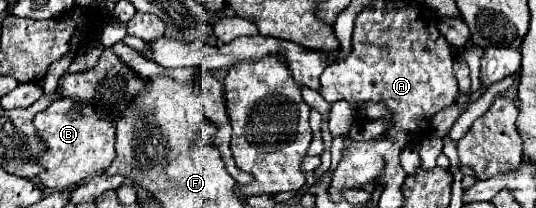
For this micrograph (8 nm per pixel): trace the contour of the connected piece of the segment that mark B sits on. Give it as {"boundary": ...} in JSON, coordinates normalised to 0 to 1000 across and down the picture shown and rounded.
{"boundary":[[[106,476],[65,553],[62,601],[88,688],[88,726],[73,745],[84,803],[73,870],[84,899],[144,899],[162,841],[192,822],[215,764],[215,611],[203,572],[185,572],[162,505],[144,514],[132,476]]]}

